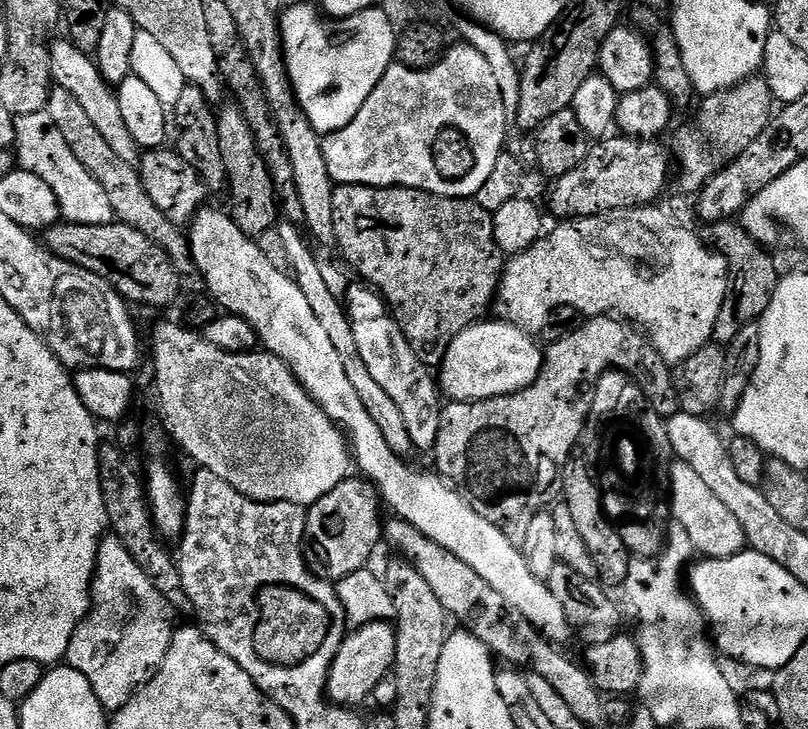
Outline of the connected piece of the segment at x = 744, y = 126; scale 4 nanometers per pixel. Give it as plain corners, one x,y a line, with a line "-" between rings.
760,74
748,77
733,88
709,92
701,100
704,101
696,112
696,124
700,128
682,129
676,136
676,152
674,148
675,163
676,160
680,163
680,188
692,194
699,193
709,178
720,171
727,156
734,158
742,154
774,115
772,91

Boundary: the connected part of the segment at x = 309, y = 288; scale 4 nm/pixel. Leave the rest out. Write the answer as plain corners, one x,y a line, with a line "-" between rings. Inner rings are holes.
281,223
279,225
282,243
286,245
286,258
292,279
296,281
298,290
302,290
302,295
307,299
309,306
314,309
314,318
318,318
318,322
322,322
322,327
325,328
330,343
334,345
334,350
338,350
338,358
342,358
342,367
346,370
346,378
350,378
350,383
353,384
354,391
358,393
358,398
362,398
362,406
366,406
366,414
370,414
370,418
374,418
374,426
378,426
378,430
382,430
382,438
386,438
388,445
397,454
412,452
414,447
406,432
406,423
402,420
401,411
394,406
390,395
386,394
381,386
378,386
377,381
373,379
369,369
362,362
362,358
359,357
345,305
340,298
330,294
325,280
318,271
318,265
315,262
316,253
312,248
308,249
307,242
309,243
309,241
306,239
305,233
299,227
297,228
292,224

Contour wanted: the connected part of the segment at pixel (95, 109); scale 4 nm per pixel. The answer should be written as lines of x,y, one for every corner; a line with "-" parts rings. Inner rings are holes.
67,38
53,39
48,54
53,85
62,90
70,90
70,94
74,94
78,106
82,106
82,110
90,118
90,122
98,130
98,134
102,134
102,139
113,148
114,154
118,154
118,158
129,162
135,161
138,156
136,139
134,134
130,134
126,121
122,119
122,108
118,106
118,98
113,85
104,81
95,59
89,53
78,50
78,46
74,46

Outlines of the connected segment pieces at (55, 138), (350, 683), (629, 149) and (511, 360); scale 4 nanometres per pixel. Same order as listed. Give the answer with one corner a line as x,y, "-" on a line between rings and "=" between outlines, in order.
47,111
15,117
14,156
19,167
25,172
38,174
46,186
54,192
54,198
60,207
60,215
69,224
111,224
114,217
110,198
94,182
94,178
74,158
74,150
66,146
66,138
62,138
58,126
50,122
=
369,620
361,623
336,648
336,657
326,668
326,696
329,701
342,706
357,706
368,696
372,683
380,676
383,668
392,662
396,649
396,630
383,620
=
612,134
607,138
600,138
595,141
589,147
586,158
582,158
582,162
578,162
578,166
574,166
574,170
570,170
568,174
562,174
561,176
555,177
551,181
552,189
548,192
548,208
547,211
554,215
560,216
556,218
563,218
564,220
574,220
578,216
596,216
599,212
609,212
610,210
618,210
619,208
635,208
637,206
648,206
653,202
659,201
656,200
660,196
660,191
664,188
664,183
668,180
668,160
670,164
670,152
663,148
660,145
661,141
656,138
633,138
630,136
625,136
623,134
=
499,318
481,319
469,324
448,341
444,365
438,372
438,384
443,395
457,400
485,400
491,396
505,396
516,392
539,375
542,348
531,340
525,329

